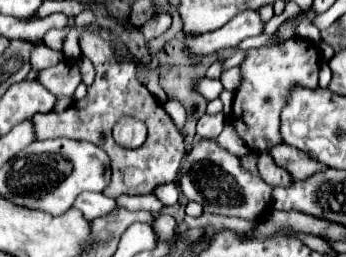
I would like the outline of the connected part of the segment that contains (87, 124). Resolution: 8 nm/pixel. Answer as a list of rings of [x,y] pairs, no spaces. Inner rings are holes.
[[[105,28],[99,32],[85,32],[79,36],[79,48],[81,54],[87,56],[95,66],[95,80],[87,88],[87,96],[81,102],[75,102],[69,110],[57,114],[35,114],[33,116],[33,128],[35,128],[35,140],[49,140],[49,138],[73,138],[73,140],[87,140],[99,148],[103,148],[111,160],[111,182],[103,190],[105,196],[117,198],[121,194],[149,194],[155,186],[173,182],[179,174],[181,160],[185,156],[185,144],[183,136],[173,124],[173,120],[167,116],[167,112],[159,106],[159,102],[149,94],[145,86],[141,86],[135,78],[135,64],[133,62],[115,62],[115,52],[121,50],[131,56],[129,50]],[[125,112],[133,118],[143,120],[149,134],[141,148],[137,150],[121,150],[115,140],[111,138],[113,126],[119,122],[119,118],[125,116]]]

